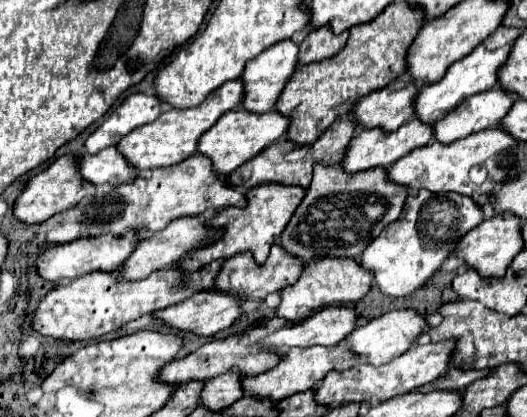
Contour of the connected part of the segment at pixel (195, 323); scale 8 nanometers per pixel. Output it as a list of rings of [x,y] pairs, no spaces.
[[[200,291],[178,305],[172,305],[168,309],[160,309],[160,311],[152,313],[152,317],[176,331],[190,331],[200,337],[212,337],[218,331],[230,327],[240,317],[240,313],[242,313],[240,299],[232,299],[232,295],[224,295],[224,293],[216,293],[216,291]]]

